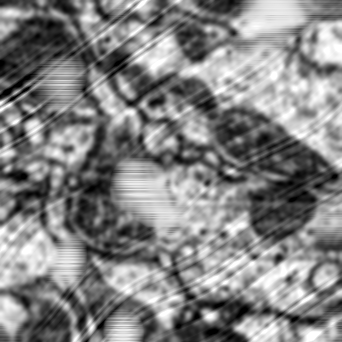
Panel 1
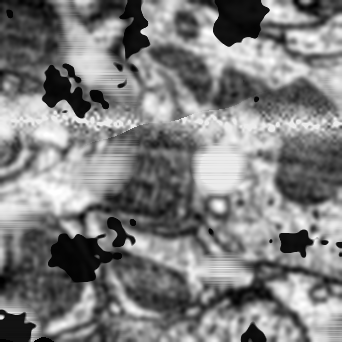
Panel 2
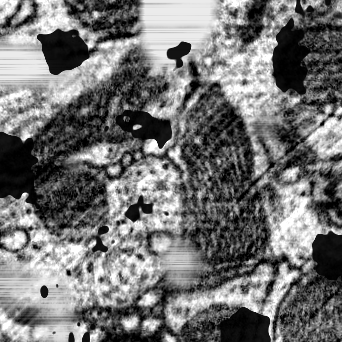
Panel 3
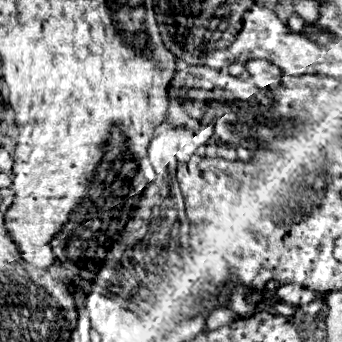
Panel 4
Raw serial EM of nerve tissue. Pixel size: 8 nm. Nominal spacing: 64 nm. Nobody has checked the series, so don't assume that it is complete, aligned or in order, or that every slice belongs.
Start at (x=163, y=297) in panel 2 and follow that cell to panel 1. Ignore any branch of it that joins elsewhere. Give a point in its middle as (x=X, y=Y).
(x=124, y=303)

